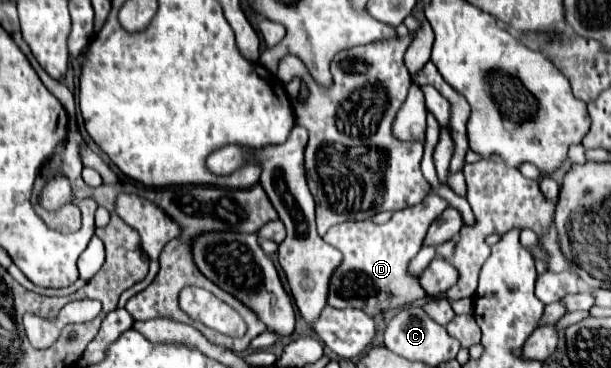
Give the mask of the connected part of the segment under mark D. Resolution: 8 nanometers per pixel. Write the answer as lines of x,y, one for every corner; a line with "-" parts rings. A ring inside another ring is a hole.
429,193
419,205
395,211
393,217
383,225
377,225
373,221
347,221
331,227
323,239
343,253
343,263
331,279
329,305
335,309
355,307
367,311
369,315
375,315
387,309
401,309
429,299
419,279
409,273
409,261
423,247
429,225
447,207
449,203
443,197

